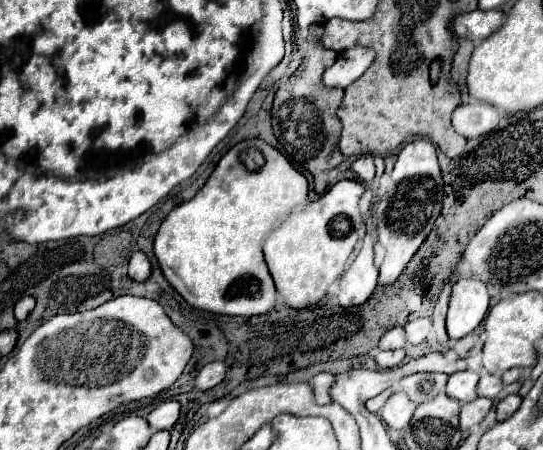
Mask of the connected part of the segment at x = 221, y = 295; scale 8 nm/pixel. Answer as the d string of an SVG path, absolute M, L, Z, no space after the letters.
M261 138L235 144L219 160L205 186L161 222L155 236L159 268L169 284L199 310L229 316L269 312L277 290L261 246L275 220L307 202L307 192L307 178L279 150Z

